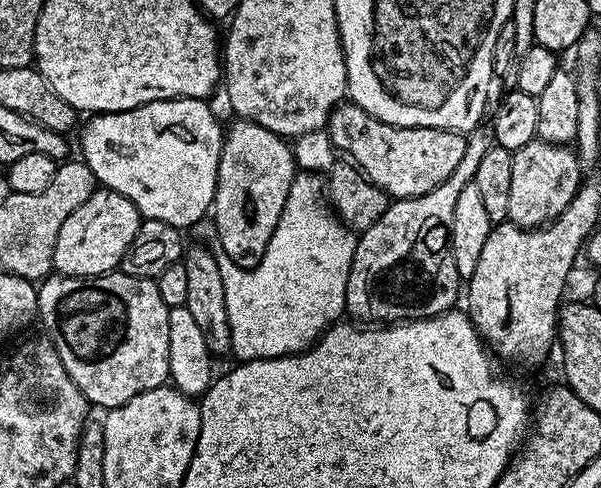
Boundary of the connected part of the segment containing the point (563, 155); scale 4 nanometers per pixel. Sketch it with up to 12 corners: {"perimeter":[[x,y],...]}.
{"perimeter":[[531,140],[512,153],[510,214],[539,228],[582,183],[577,149]]}

